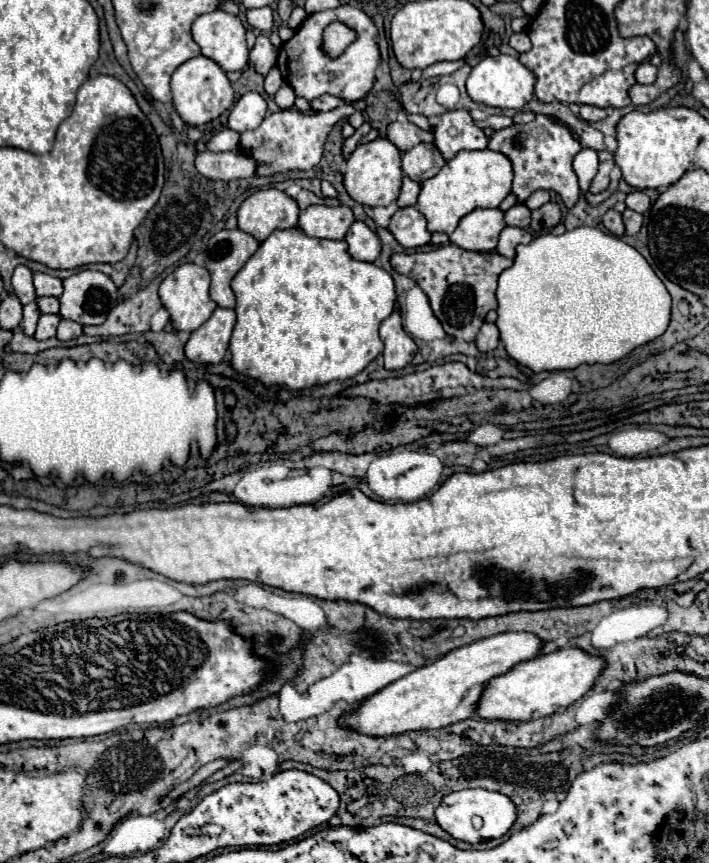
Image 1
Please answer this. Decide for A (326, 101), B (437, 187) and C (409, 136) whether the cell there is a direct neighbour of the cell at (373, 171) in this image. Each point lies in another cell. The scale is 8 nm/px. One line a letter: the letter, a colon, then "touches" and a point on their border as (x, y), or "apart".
A: apart
B: apart
C: touches (393, 144)

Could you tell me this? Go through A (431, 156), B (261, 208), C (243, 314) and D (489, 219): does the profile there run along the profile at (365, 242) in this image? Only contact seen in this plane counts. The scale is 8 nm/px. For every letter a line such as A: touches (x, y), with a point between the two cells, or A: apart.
A: apart
B: apart
C: touches (353, 257)
D: apart

